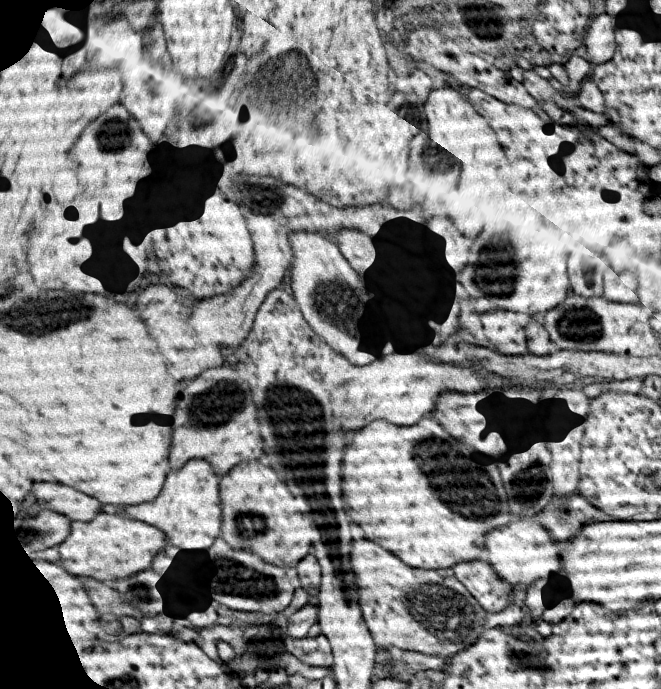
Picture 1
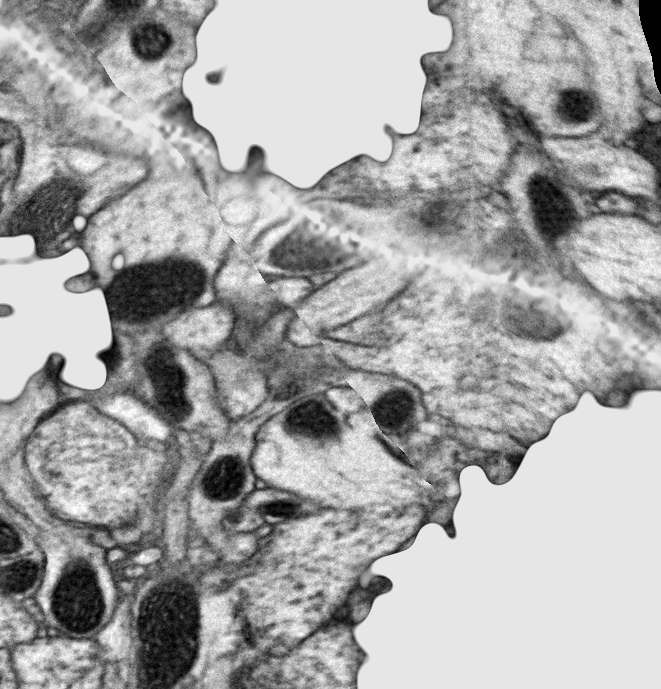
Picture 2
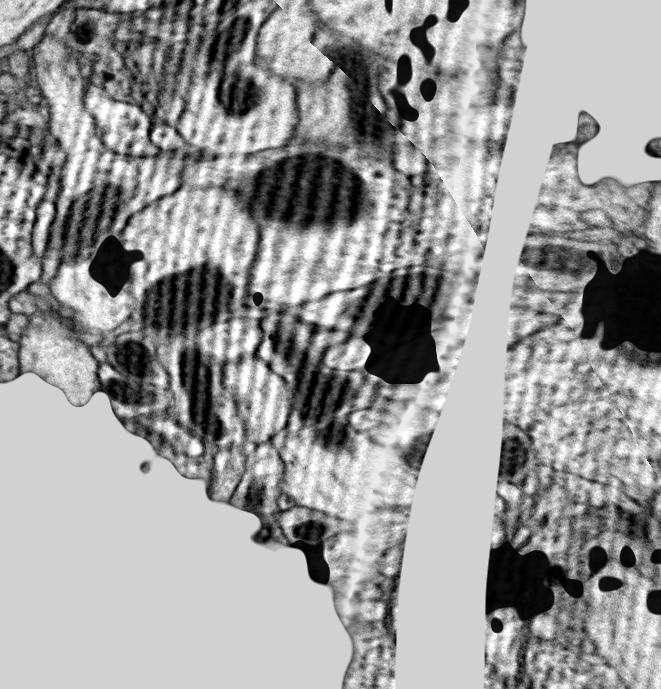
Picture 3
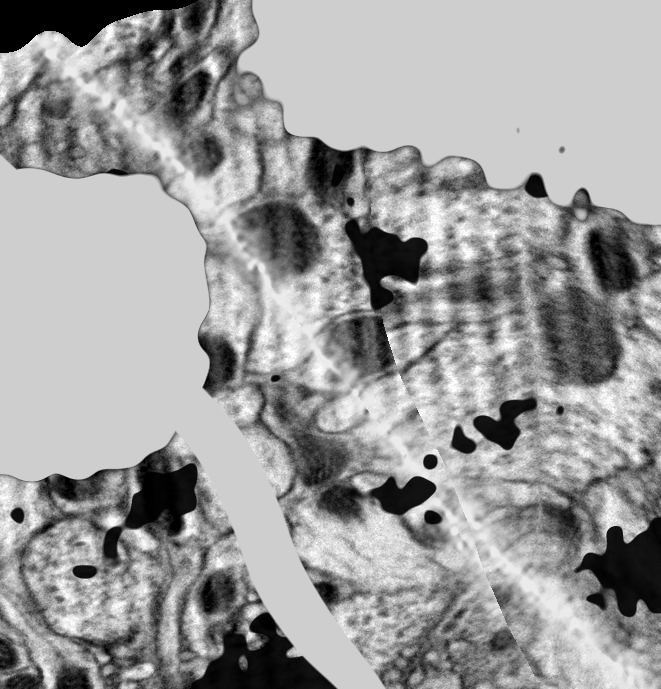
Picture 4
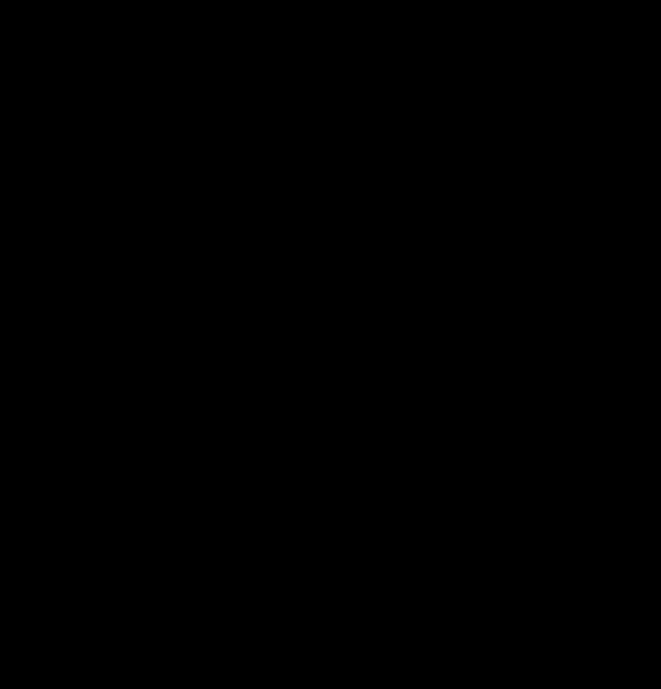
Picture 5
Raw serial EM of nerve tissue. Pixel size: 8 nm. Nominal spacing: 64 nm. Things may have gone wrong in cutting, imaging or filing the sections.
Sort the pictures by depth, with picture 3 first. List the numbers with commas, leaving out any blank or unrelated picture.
3, 4, 2, 1

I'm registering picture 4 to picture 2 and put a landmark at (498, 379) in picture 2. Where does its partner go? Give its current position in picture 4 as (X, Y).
(537, 429)

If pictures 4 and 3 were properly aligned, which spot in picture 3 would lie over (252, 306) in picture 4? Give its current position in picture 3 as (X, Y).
(251, 241)

